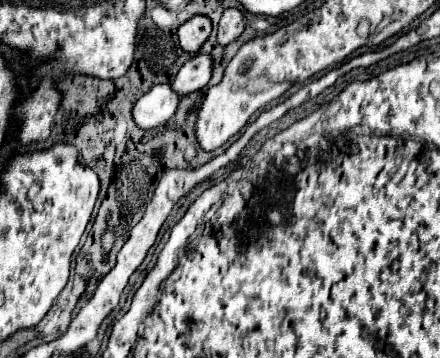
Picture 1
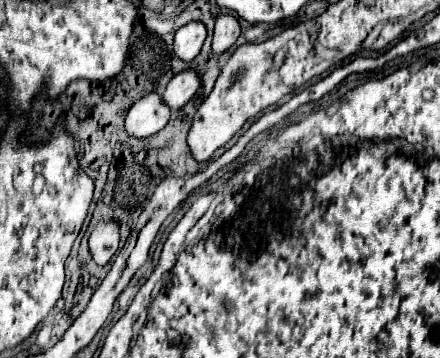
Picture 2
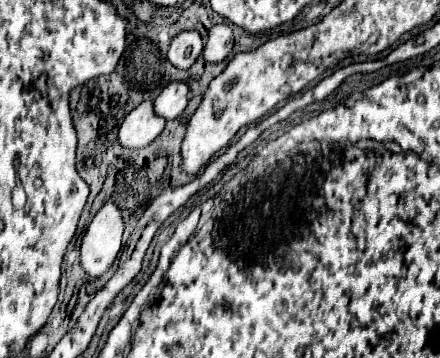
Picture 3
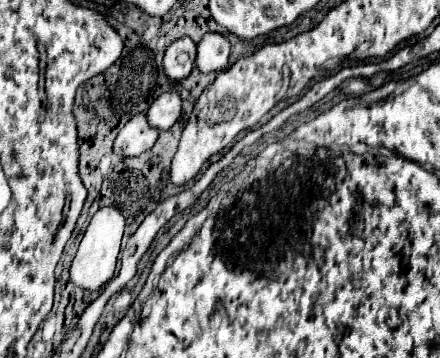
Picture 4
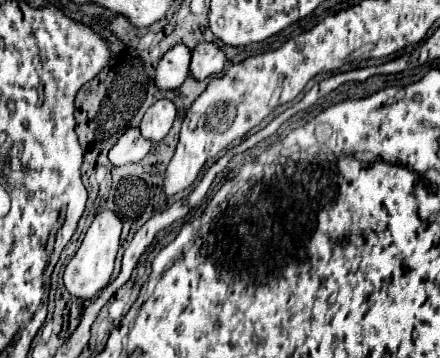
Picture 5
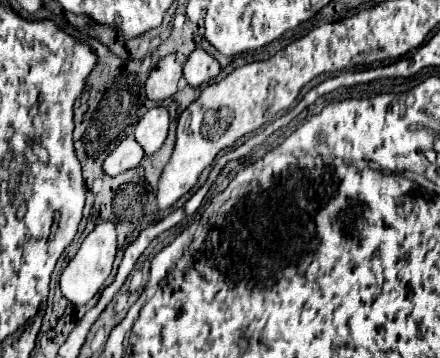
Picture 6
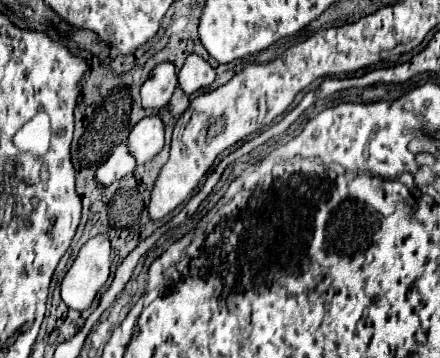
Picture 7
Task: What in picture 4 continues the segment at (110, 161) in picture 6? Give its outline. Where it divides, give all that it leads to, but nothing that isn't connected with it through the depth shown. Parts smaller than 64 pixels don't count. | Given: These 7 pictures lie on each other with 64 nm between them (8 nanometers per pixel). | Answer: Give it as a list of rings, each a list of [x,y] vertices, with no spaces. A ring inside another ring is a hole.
[[[146,112],[132,116],[124,128],[118,132],[114,142],[114,152],[122,156],[140,156],[150,150],[158,138],[158,128],[148,124]]]

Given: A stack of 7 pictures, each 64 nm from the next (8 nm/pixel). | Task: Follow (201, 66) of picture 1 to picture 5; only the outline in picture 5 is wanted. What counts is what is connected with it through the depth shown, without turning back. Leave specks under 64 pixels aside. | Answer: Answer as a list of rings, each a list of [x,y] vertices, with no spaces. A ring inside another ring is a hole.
[[[162,98],[146,110],[140,130],[144,132],[144,136],[148,136],[152,140],[152,144],[156,144],[168,134],[174,118],[176,118],[176,104],[172,100]]]

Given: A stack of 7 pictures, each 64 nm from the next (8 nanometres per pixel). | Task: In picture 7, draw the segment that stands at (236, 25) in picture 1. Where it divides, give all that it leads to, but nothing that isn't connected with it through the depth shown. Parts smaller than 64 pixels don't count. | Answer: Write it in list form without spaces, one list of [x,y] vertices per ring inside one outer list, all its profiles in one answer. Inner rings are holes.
[[[190,54],[178,72],[178,84],[186,94],[208,88],[216,78],[216,70],[198,54]]]

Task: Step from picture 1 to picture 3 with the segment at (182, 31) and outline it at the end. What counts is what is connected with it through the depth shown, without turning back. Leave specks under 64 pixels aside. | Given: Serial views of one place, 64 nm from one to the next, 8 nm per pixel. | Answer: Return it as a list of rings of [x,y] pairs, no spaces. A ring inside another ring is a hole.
[[[198,30],[178,32],[172,38],[172,44],[170,44],[170,50],[168,50],[168,60],[176,68],[186,70],[196,62],[196,58],[200,56],[202,48],[204,48],[204,40],[202,40]]]

